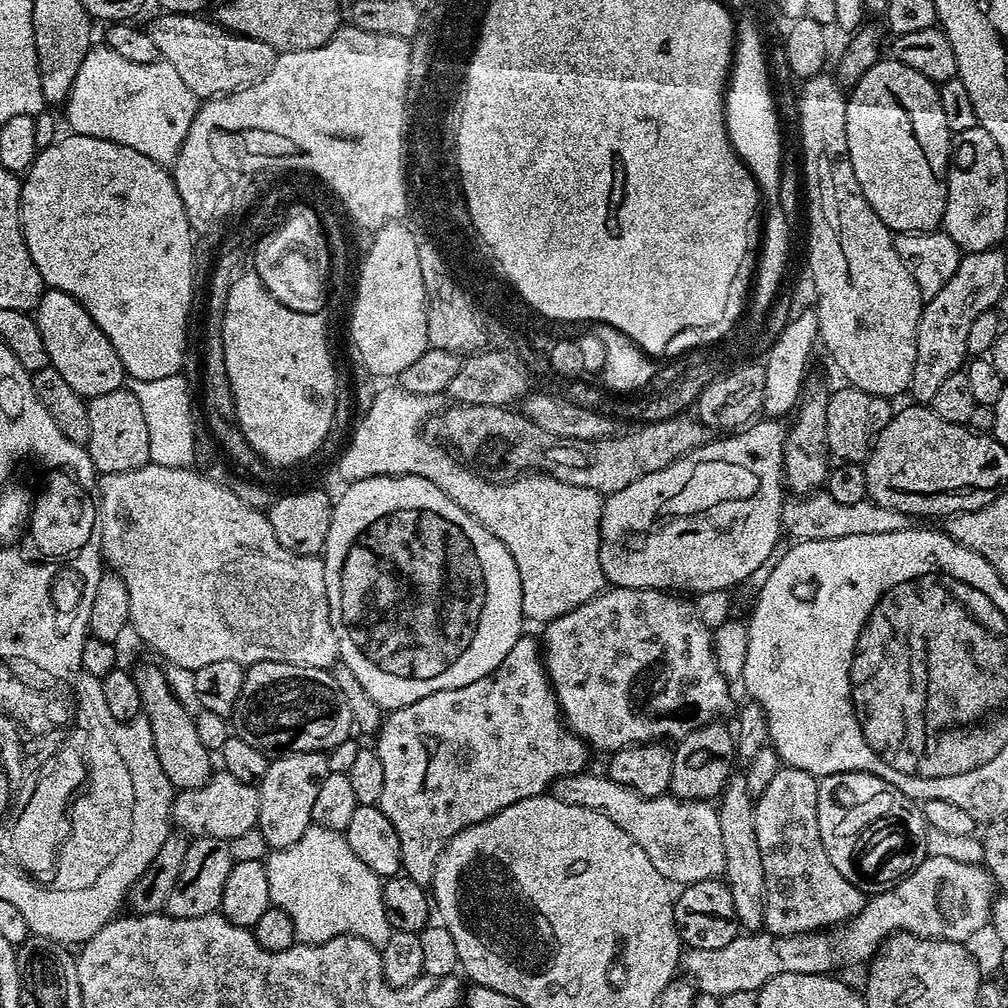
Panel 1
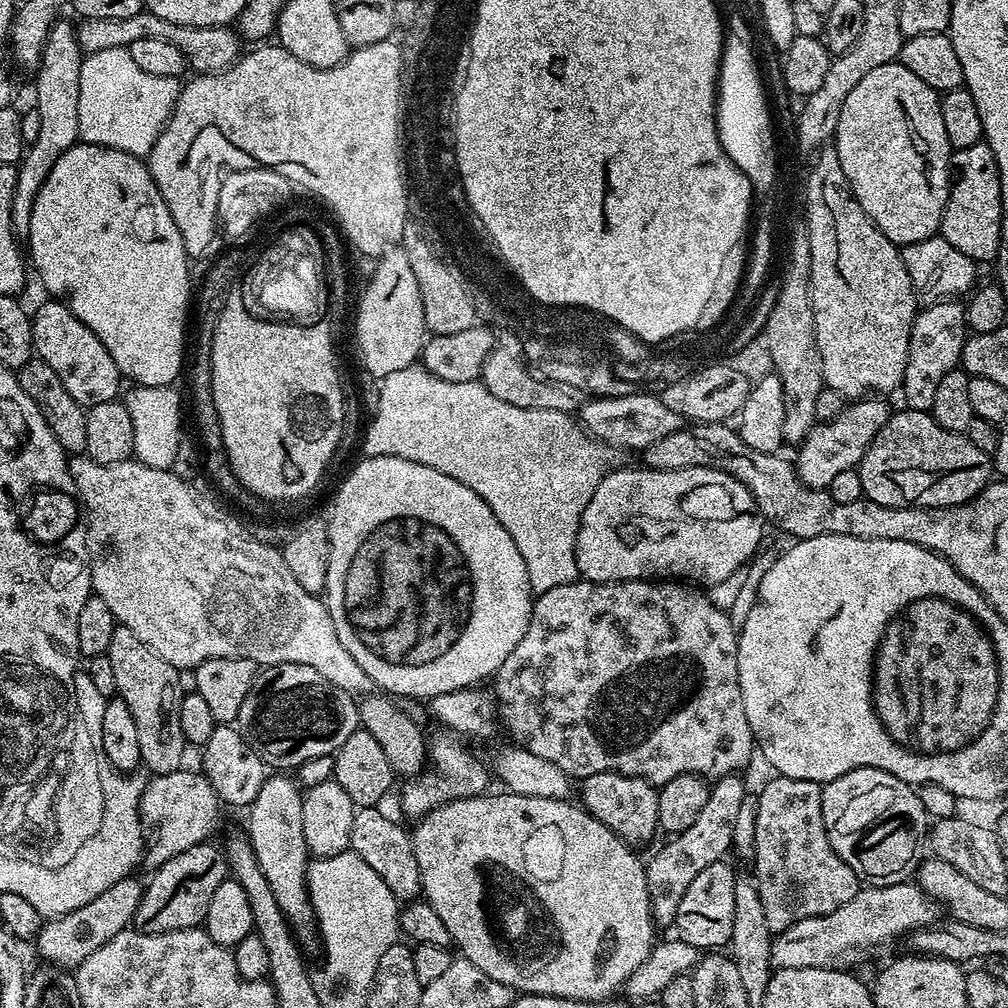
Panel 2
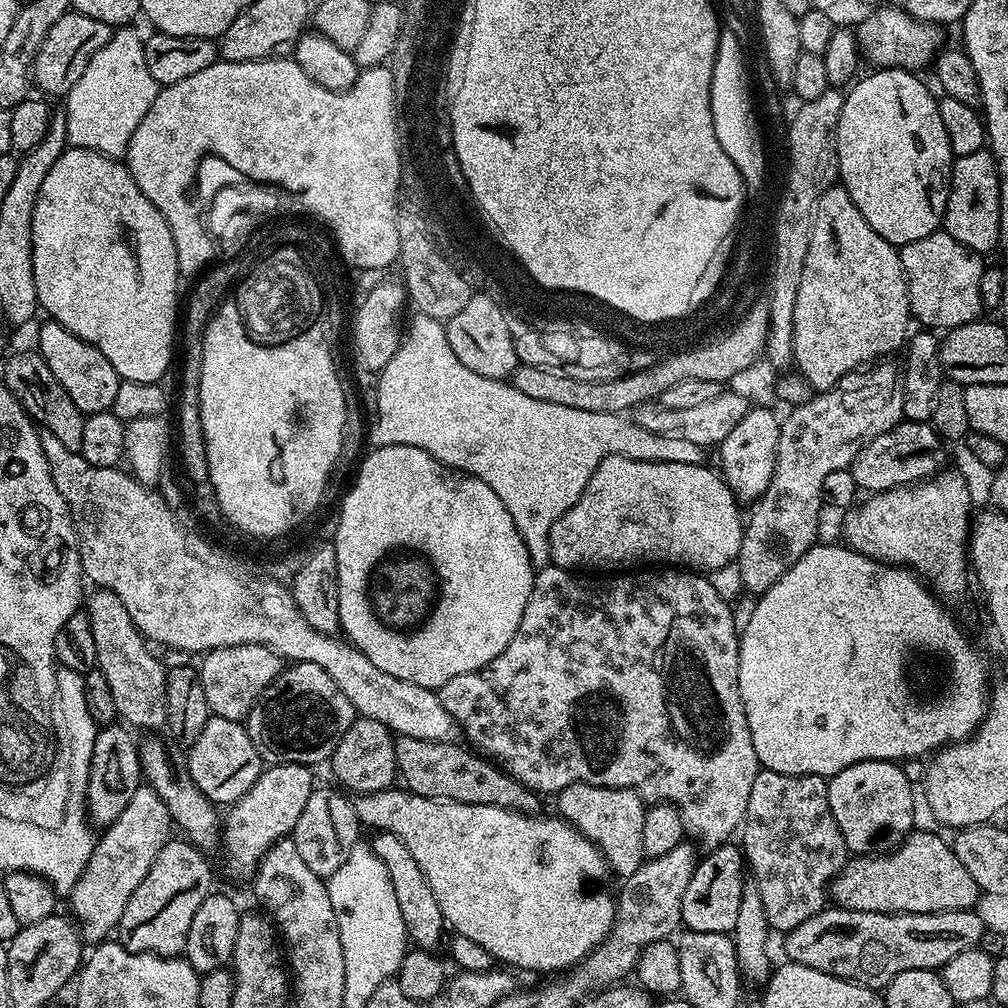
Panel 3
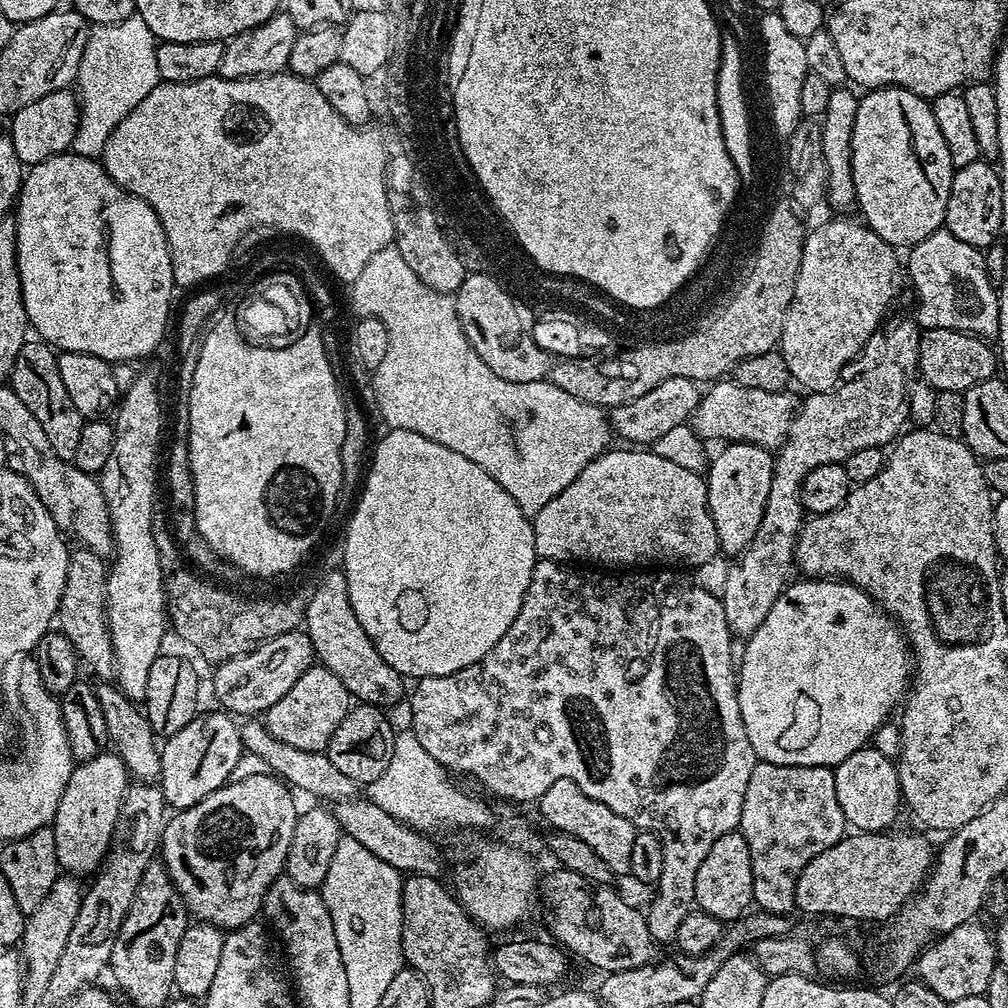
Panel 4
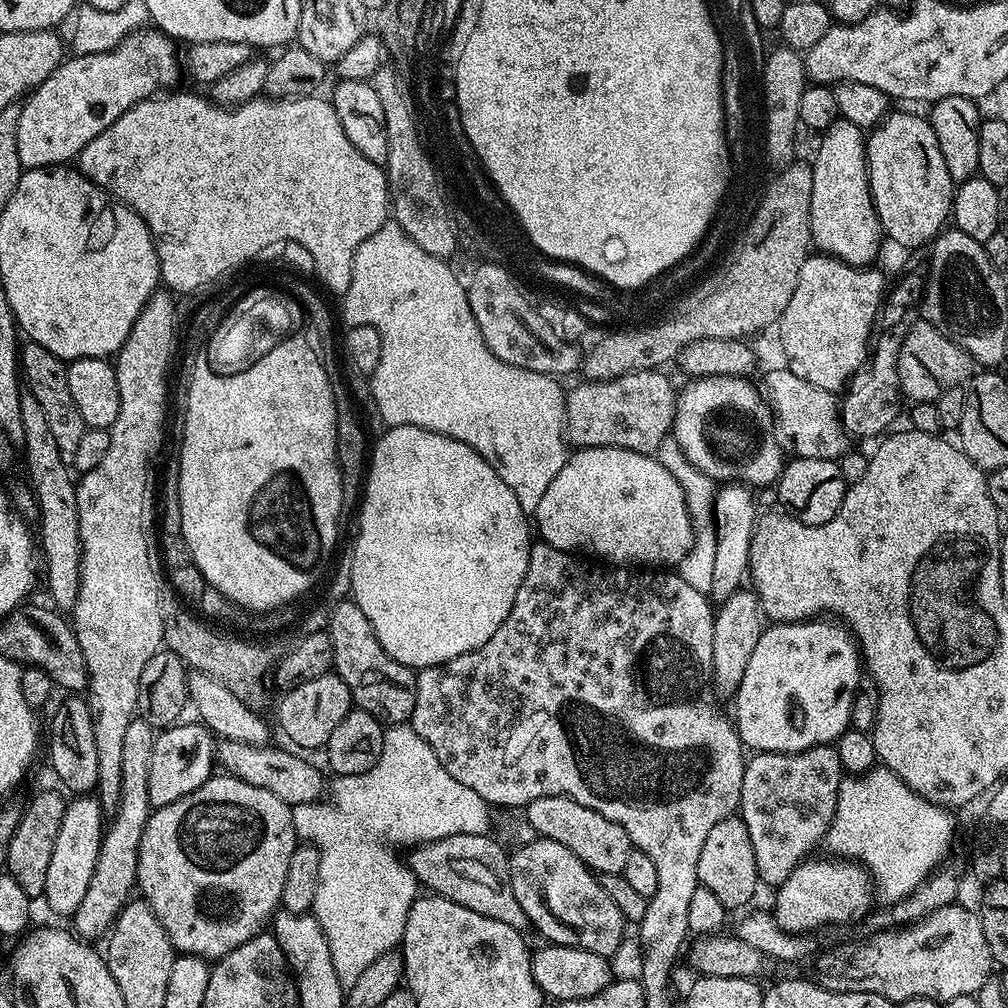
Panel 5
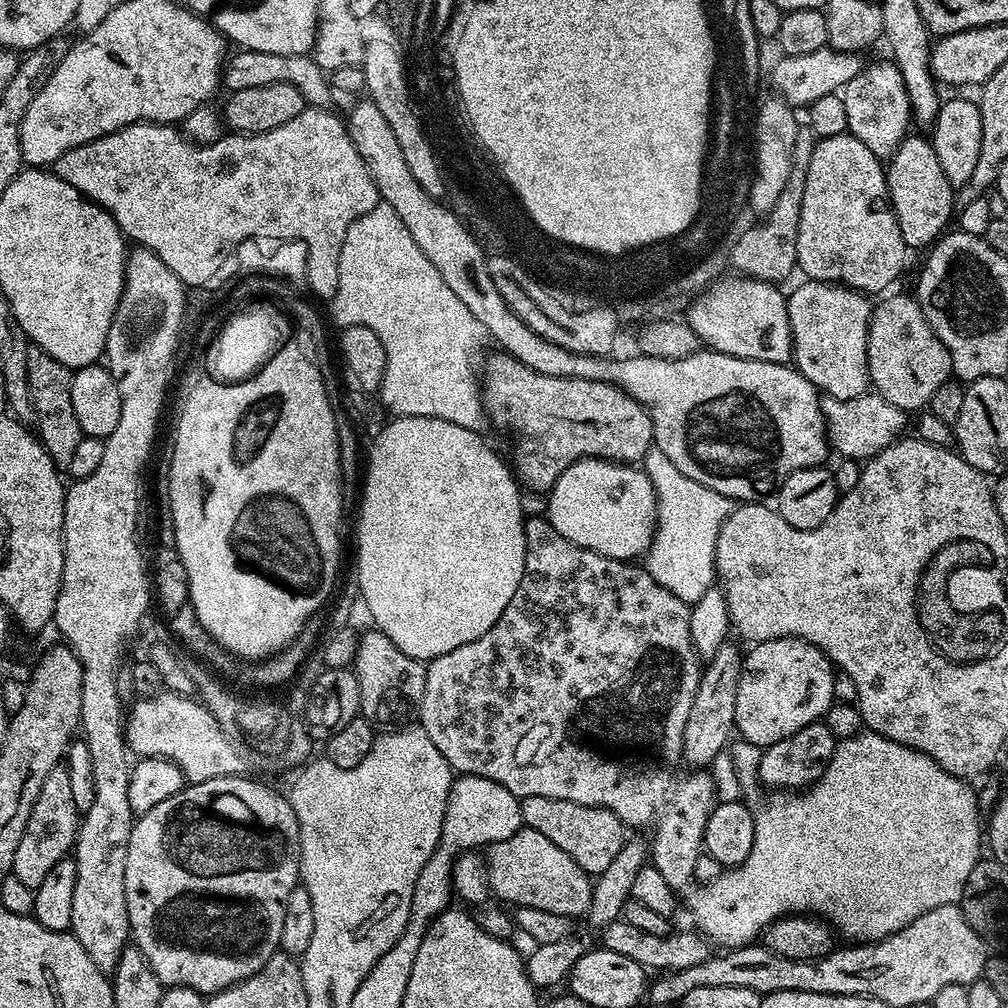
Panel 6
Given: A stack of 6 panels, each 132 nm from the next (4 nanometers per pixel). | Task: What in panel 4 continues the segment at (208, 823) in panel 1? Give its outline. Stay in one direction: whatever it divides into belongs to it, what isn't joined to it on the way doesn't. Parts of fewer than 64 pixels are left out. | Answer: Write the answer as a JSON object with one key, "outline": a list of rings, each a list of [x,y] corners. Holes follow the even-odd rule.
{"outline":[[[61,875],[54,886],[50,886],[50,894],[46,894],[42,906],[27,913],[22,941],[25,1005],[41,1003],[46,994],[46,986],[50,986],[50,978],[54,975],[54,966],[58,966],[58,958],[62,958],[62,950],[66,950],[66,938],[70,938],[70,930],[74,927],[74,920],[78,918],[82,897],[82,888],[75,883],[79,884],[71,875]]]}

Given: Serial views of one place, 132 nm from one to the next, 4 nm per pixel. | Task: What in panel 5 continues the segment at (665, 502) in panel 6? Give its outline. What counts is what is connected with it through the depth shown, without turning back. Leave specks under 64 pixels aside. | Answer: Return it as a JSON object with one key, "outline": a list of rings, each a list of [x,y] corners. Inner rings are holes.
{"outline":[[[674,434],[662,438],[654,455],[657,462],[666,466],[666,470],[670,470],[670,474],[674,474],[674,478],[678,478],[678,486],[682,486],[688,512],[692,516],[692,527],[696,529],[696,540],[692,544],[690,554],[678,566],[678,575],[686,582],[690,582],[690,586],[694,586],[694,590],[705,594],[711,593],[716,550],[716,523],[713,520],[713,512],[718,491],[717,481],[712,480],[710,474],[704,474],[698,466],[694,466],[694,462],[690,462],[690,458],[686,458],[686,450],[682,450],[682,446]]]}

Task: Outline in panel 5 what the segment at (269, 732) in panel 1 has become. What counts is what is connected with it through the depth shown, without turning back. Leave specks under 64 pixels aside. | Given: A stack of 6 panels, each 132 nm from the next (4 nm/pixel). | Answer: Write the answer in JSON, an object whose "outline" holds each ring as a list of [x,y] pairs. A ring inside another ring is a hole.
{"outline":[[[335,674],[310,678],[310,682],[302,682],[296,688],[287,689],[281,696],[284,697],[281,698],[280,706],[276,710],[280,718],[280,728],[289,740],[287,743],[297,744],[292,745],[297,749],[323,749],[330,734],[334,734],[338,722],[342,722],[342,718],[346,718],[346,714],[354,707],[346,682],[342,682],[342,678]]]}

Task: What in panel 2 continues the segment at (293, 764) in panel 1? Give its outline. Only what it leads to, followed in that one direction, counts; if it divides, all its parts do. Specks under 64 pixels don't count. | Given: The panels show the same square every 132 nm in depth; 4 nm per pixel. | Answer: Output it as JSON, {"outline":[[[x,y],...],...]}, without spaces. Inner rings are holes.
{"outline":[[[272,774],[265,779],[262,790],[258,790],[254,802],[247,805],[248,824],[246,823],[246,831],[256,855],[256,864],[262,870],[262,874],[266,874],[266,882],[270,882],[270,890],[274,890],[274,899],[278,901],[282,914],[288,919],[297,941],[301,945],[307,946],[307,944],[317,943],[318,929],[314,919],[312,902],[308,898],[310,853],[306,846],[306,834],[302,834],[302,802],[304,797],[301,785],[293,777],[292,781],[288,776],[291,775]]]}

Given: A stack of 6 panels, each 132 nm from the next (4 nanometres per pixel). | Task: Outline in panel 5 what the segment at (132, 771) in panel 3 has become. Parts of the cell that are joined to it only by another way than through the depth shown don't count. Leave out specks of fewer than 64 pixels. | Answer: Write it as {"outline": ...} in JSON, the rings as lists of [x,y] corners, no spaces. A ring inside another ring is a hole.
{"outline":[[[80,794],[67,801],[58,839],[54,842],[54,854],[50,858],[46,890],[42,897],[43,903],[48,903],[48,908],[54,915],[71,918],[78,906],[82,906],[82,898],[86,898],[90,878],[94,878],[94,866],[98,866],[98,854],[105,829],[106,813],[95,795]]]}

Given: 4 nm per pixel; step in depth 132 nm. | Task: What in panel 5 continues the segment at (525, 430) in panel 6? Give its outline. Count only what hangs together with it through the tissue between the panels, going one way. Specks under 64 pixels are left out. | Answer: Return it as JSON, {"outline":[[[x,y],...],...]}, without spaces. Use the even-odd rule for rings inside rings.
{"outline":[[[649,370],[646,372],[631,372],[625,376],[619,376],[613,380],[588,380],[580,384],[576,389],[569,391],[566,396],[566,436],[573,445],[580,448],[625,448],[626,450],[634,450],[635,452],[655,453],[656,448],[662,442],[662,438],[666,438],[672,432],[672,423],[676,421],[676,397],[678,395],[677,385],[672,385],[670,381],[664,377],[665,373],[660,370]]]}

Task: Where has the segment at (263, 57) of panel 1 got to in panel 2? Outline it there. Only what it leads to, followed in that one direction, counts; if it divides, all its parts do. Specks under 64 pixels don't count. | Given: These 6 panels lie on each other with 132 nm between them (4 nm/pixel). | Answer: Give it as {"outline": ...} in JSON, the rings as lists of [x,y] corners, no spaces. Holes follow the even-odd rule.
{"outline":[[[142,10],[130,18],[90,18],[81,19],[79,23],[75,25],[76,40],[80,44],[81,53],[84,54],[115,48],[127,49],[134,42],[138,42],[138,38],[162,38],[182,50],[189,69],[196,74],[224,72],[242,55],[240,33],[232,26],[178,26],[147,10]]]}

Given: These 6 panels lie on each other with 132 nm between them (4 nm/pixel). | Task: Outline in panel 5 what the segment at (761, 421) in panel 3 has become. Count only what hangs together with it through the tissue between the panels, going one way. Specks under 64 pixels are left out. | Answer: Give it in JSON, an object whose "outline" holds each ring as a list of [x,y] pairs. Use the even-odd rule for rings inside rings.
{"outline":[[[727,483],[716,494],[713,520],[716,523],[716,550],[714,556],[714,582],[712,583],[711,599],[723,602],[734,593],[743,589],[750,569],[750,546],[756,529],[758,511],[753,498],[753,491],[743,484]]]}

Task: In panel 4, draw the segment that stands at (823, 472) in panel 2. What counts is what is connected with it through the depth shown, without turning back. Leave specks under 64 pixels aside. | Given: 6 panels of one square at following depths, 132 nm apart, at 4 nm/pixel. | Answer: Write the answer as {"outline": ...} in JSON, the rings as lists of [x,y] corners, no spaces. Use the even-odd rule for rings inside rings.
{"outline":[[[892,314],[881,323],[878,332],[879,334],[868,339],[859,357],[852,361],[850,365],[852,380],[845,379],[829,392],[808,392],[805,395],[805,400],[802,400],[795,416],[792,417],[787,438],[775,453],[773,482],[770,483],[770,494],[766,499],[761,526],[755,531],[754,538],[751,539],[746,551],[729,565],[729,578],[727,578],[726,587],[721,596],[727,626],[735,637],[752,636],[754,630],[758,630],[759,626],[762,626],[763,619],[770,614],[771,607],[774,606],[774,602],[786,587],[789,579],[787,576],[795,563],[797,538],[800,537],[800,528],[806,519],[804,505],[800,503],[800,487],[806,474],[810,474],[810,470],[823,464],[843,464],[846,458],[850,458],[850,454],[854,454],[858,450],[884,448],[891,445],[905,431],[906,425],[909,423],[910,379],[908,380],[908,367],[911,364],[913,367],[920,359],[922,329],[916,323],[915,315],[895,316]]]}

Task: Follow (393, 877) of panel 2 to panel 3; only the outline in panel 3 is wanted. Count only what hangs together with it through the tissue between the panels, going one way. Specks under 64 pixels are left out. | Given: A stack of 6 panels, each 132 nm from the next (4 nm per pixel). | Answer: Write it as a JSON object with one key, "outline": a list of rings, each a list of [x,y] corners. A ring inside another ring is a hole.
{"outline":[[[376,832],[373,837],[370,840],[372,853],[378,858],[382,858],[382,866],[386,866],[386,874],[390,874],[390,882],[394,882],[398,910],[402,910],[402,922],[408,931],[409,941],[418,948],[435,949],[440,935],[446,932],[446,925],[438,910],[438,902],[426,882],[422,870],[418,870],[418,862],[414,862],[410,850],[406,850],[406,846],[402,846],[402,838],[398,838],[398,834]]]}

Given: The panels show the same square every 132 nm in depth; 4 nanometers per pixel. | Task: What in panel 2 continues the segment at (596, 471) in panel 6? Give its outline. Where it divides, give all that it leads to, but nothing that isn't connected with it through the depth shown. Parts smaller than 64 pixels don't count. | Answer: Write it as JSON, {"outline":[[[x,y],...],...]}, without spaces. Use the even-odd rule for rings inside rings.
{"outline":[[[621,466],[598,482],[594,498],[586,502],[586,510],[578,526],[576,561],[580,576],[599,584],[618,580],[675,578],[696,586],[711,586],[745,567],[760,548],[766,521],[756,509],[756,499],[730,474],[717,468],[658,470],[647,466]]]}

